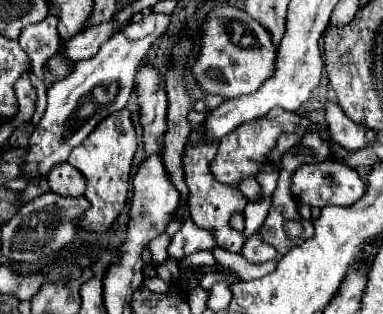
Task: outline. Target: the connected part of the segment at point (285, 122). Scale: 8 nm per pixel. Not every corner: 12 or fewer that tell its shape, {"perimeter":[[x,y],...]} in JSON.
{"perimeter":[[273,109],[219,141],[211,173],[237,185],[255,175],[281,133],[325,125]]}

